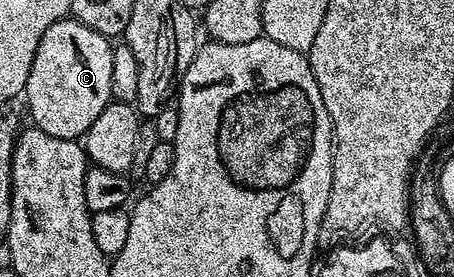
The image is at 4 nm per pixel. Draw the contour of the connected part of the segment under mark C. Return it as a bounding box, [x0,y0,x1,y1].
[25,19,114,138]

